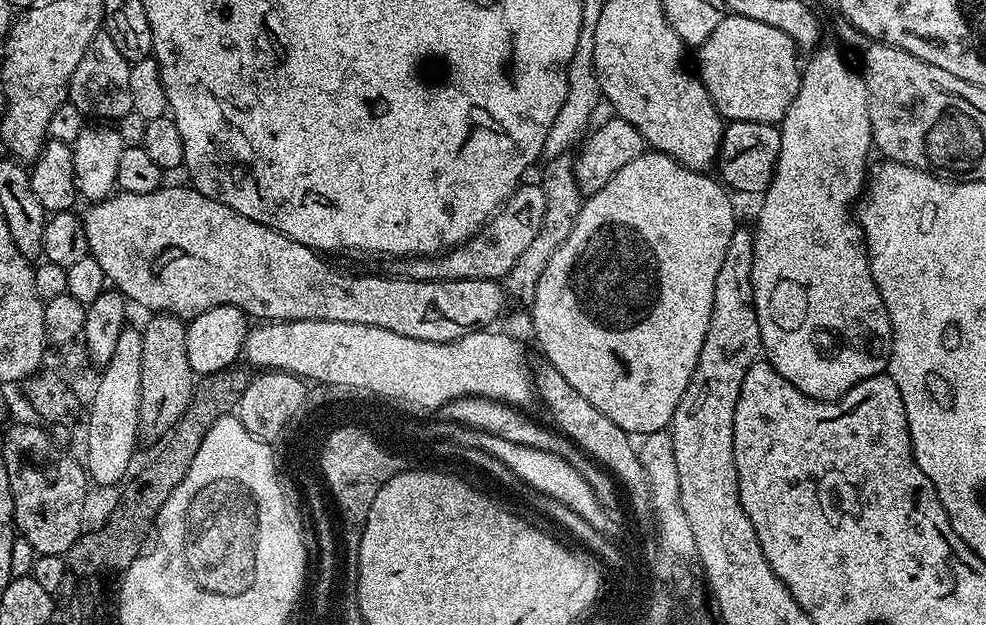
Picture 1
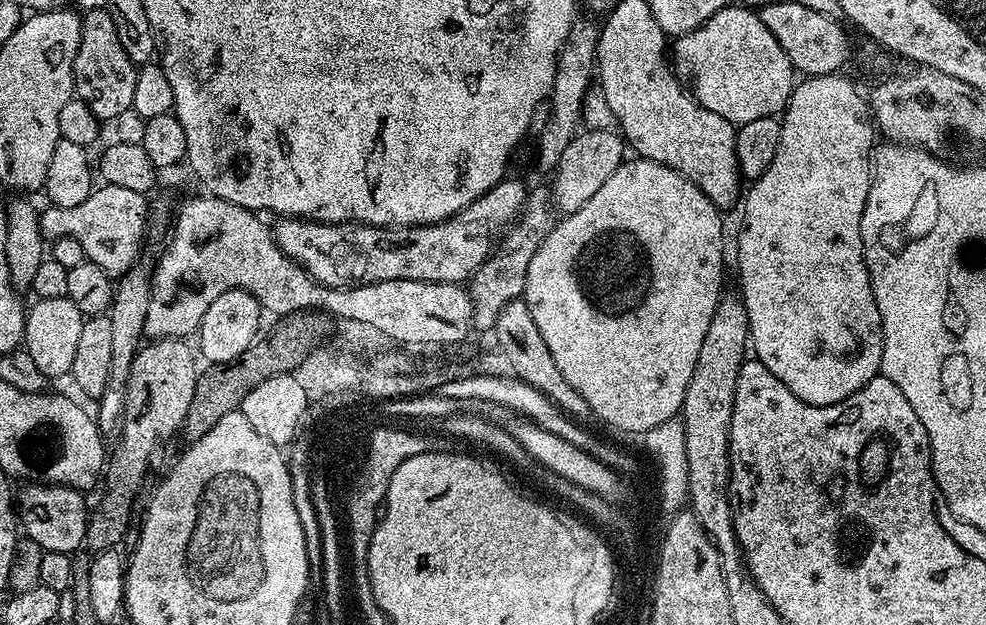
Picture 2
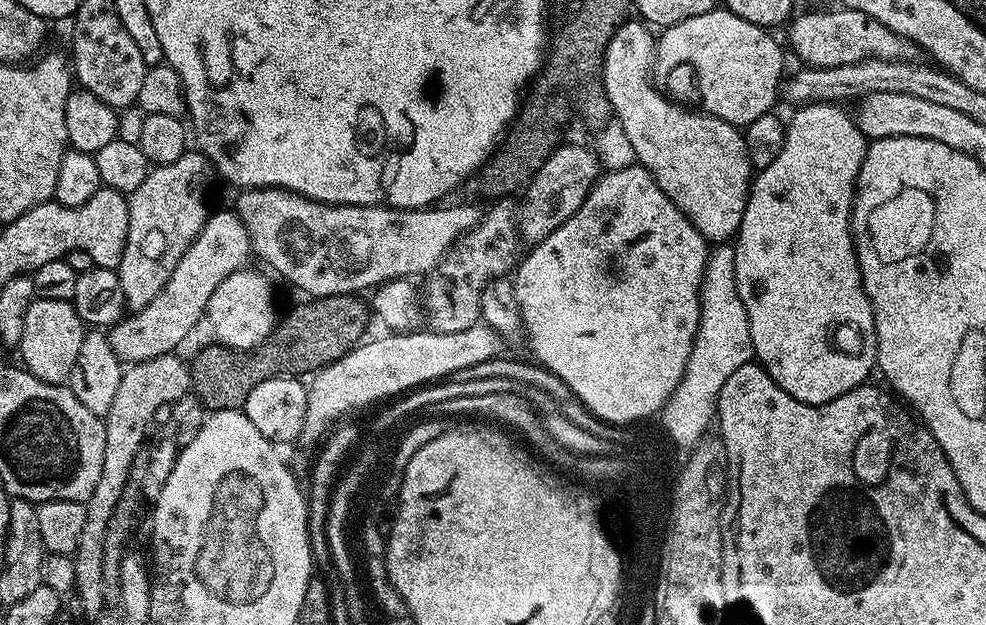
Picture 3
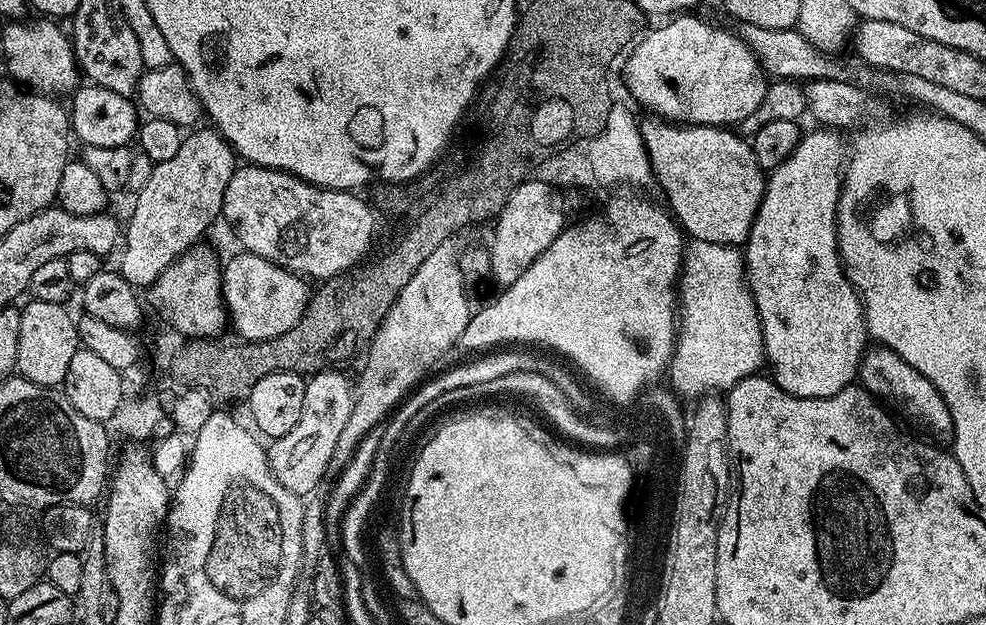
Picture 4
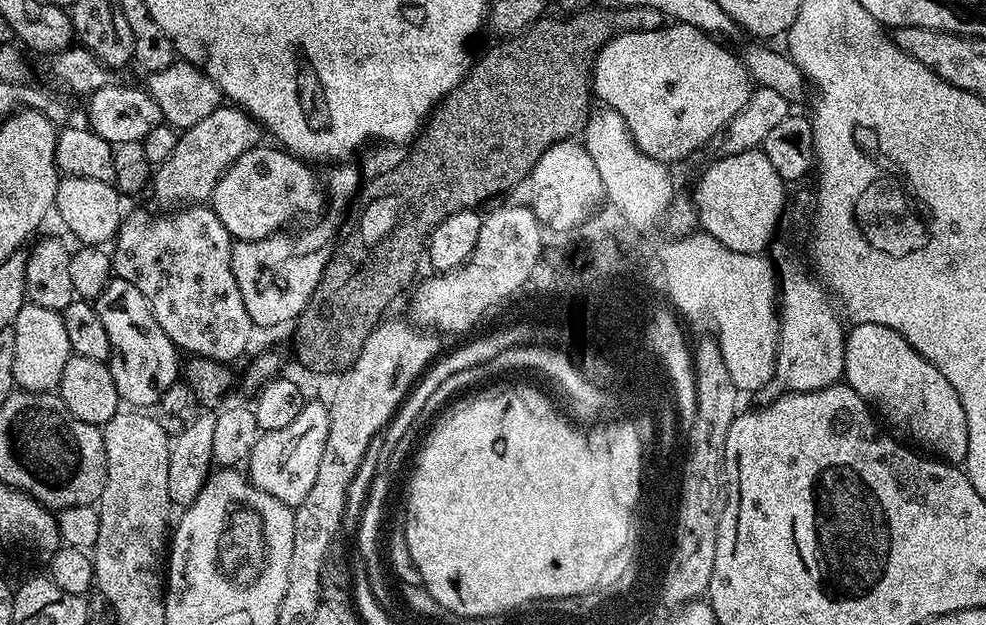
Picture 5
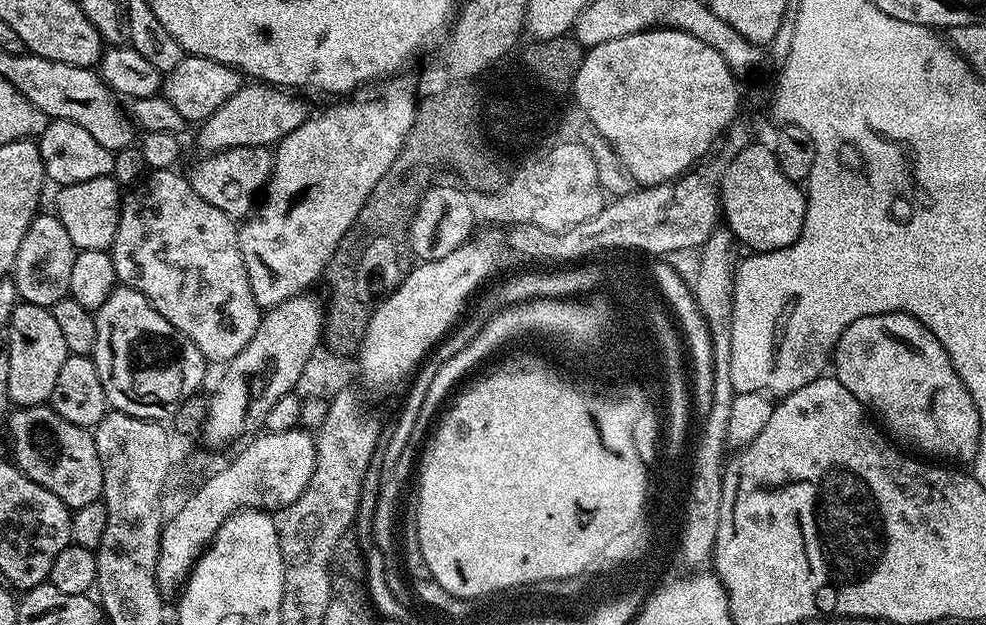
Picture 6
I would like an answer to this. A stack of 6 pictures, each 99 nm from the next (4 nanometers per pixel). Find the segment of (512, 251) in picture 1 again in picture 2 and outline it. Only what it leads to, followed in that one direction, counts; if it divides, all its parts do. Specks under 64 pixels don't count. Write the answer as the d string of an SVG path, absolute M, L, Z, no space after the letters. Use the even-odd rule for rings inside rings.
M505 178L500 183L494 185L486 194L482 194L471 206L462 209L458 214L446 218L440 224L413 224L411 228L376 228L373 224L358 224L349 222L346 224L322 224L319 220L301 220L299 218L280 218L274 224L274 235L276 245L298 266L302 266L318 283L324 284L327 288L353 288L363 284L373 284L374 282L386 282L387 280L425 280L435 284L460 284L461 282L471 281L476 271L491 258L498 245L503 241L510 225L517 219L518 213L523 209L528 199L529 189L524 188L520 180Z

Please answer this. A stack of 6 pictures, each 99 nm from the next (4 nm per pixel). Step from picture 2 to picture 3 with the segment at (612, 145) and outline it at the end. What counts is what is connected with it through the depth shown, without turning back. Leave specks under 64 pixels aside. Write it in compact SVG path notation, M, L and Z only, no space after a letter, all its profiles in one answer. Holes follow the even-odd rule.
M567 142L557 146L550 154L550 158L546 158L546 162L538 170L538 174L534 174L523 189L524 204L522 200L518 208L518 227L521 237L529 245L533 245L540 243L554 230L558 230L558 226L562 226L562 222L566 222L566 218L573 216L582 206L582 202L586 202L588 191L596 183L601 172L602 165L591 147L583 148L580 144L567 144Z

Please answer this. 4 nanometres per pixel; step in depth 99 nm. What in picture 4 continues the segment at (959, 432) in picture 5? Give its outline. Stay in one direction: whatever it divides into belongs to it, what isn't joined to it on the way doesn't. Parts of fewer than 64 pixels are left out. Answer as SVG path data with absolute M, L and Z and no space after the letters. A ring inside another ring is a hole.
M879 346L869 347L860 364L858 380L867 392L879 398L885 405L891 406L897 413L900 411L906 419L913 420L918 427L925 428L929 432L927 435L933 441L951 441L952 419L942 394L934 386L934 382L930 382L930 378L918 374L918 370L914 370L914 366L902 362L902 358L898 358L898 354L894 354L894 350Z

